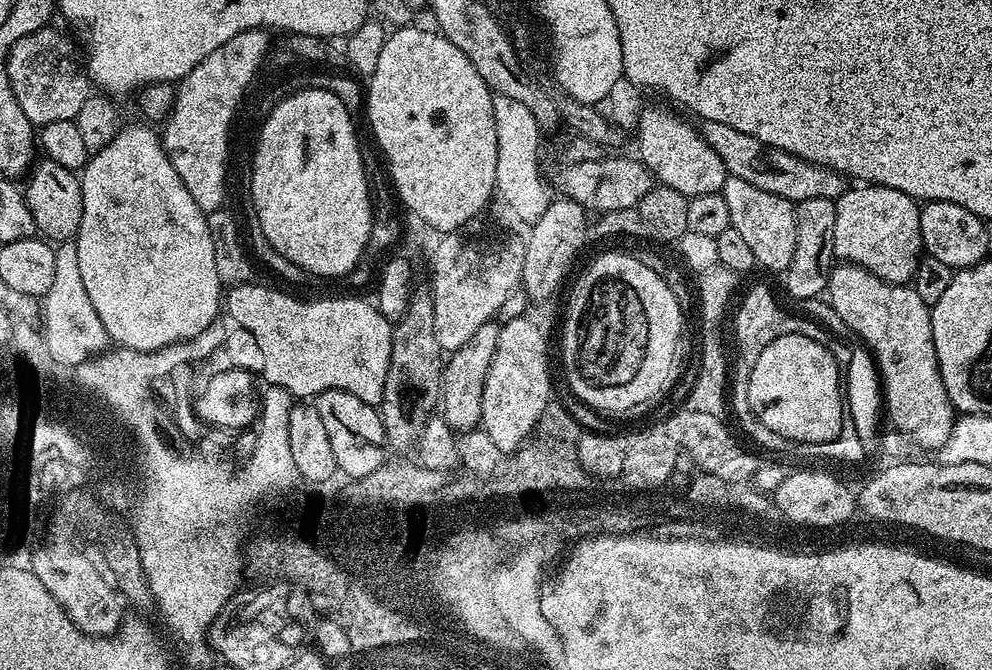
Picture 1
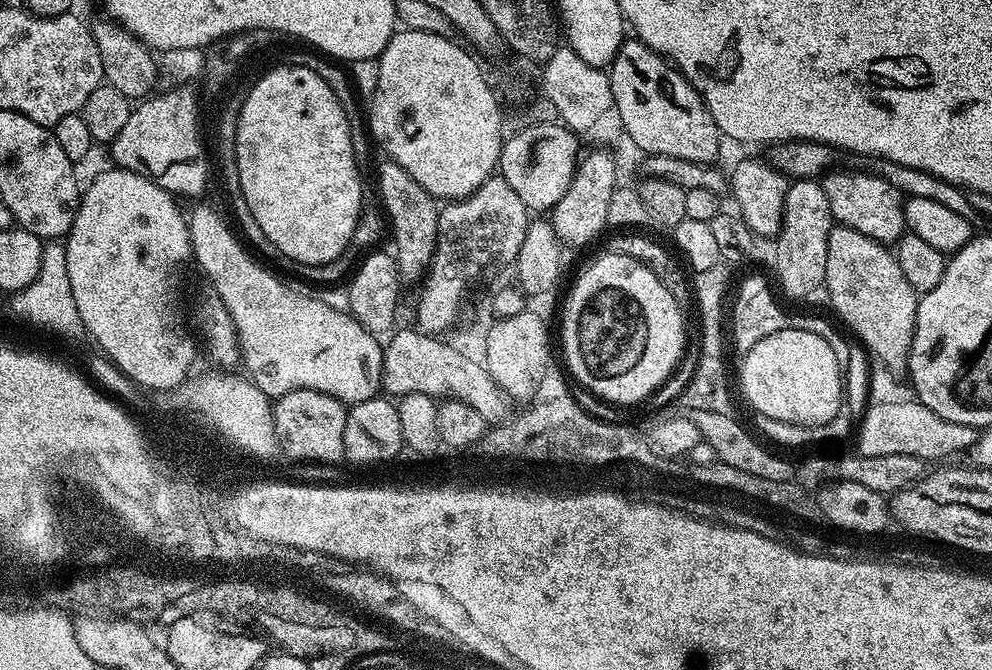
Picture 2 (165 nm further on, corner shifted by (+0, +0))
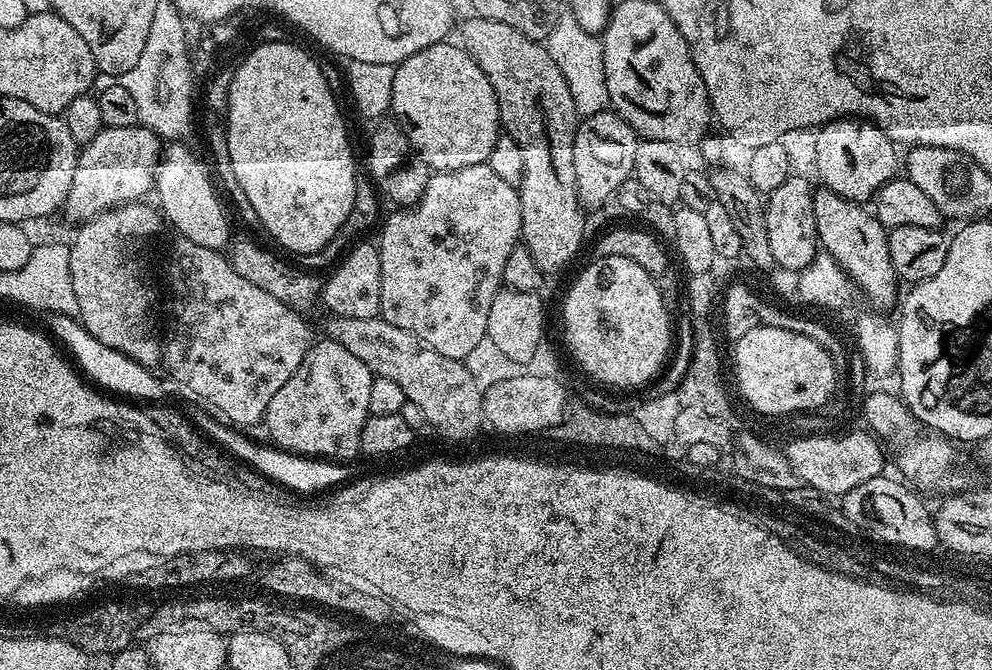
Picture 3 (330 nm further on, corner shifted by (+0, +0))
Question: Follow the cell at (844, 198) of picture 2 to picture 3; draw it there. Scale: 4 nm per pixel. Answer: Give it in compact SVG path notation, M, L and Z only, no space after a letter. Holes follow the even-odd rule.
M845 118L843 120L831 120L823 125L815 133L816 136L816 172L820 175L819 183L829 188L834 194L838 194L844 200L852 200L856 204L864 204L875 197L876 192L886 182L897 179L902 168L902 156L898 153L897 145L876 124L859 118Z

